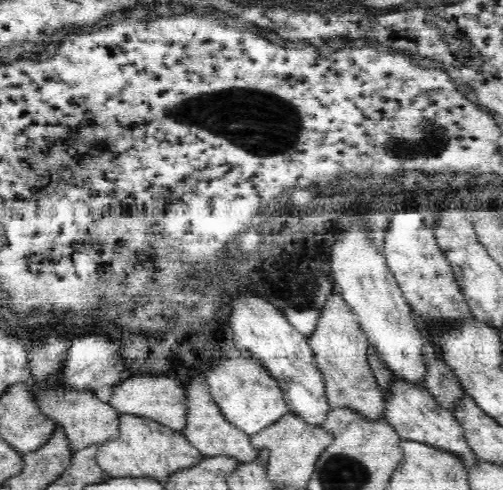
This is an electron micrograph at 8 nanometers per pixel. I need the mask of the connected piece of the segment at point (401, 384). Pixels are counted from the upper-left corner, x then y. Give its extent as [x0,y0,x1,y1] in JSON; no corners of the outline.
[385,377,478,474]

